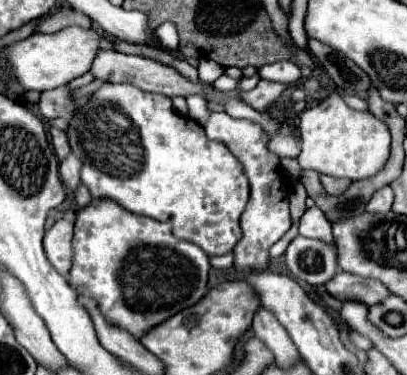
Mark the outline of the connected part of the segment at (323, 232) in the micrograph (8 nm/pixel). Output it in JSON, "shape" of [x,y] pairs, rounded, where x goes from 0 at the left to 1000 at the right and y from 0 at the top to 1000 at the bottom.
{"shape":[[[767,549],[747,565],[747,576],[737,581],[737,624],[752,635],[776,635],[791,645],[806,645],[821,656],[816,645],[816,597],[796,581],[796,571]]]}

